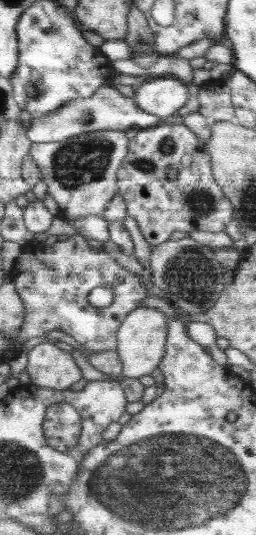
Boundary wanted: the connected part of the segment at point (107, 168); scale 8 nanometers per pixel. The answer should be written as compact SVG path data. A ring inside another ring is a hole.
M121 129L87 132L60 142L35 143L23 162L23 178L31 187L39 182L46 185L62 219L75 221L91 214L104 215L118 192L117 173L128 153L129 142Z

